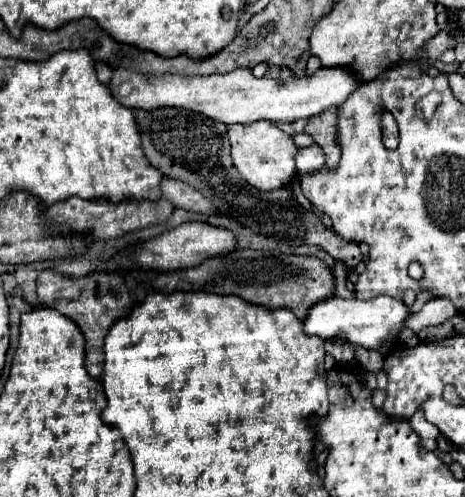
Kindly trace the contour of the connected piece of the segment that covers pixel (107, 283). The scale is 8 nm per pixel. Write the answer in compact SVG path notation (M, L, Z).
M40 271L40 277L36 281L38 285L38 299L42 305L52 307L56 311L60 311L62 315L70 317L82 331L84 339L86 339L86 371L100 379L104 367L104 337L110 329L110 325L118 319L118 317L126 317L132 309L132 293L126 287L124 279L120 273L114 271L94 271L86 277L78 277L72 279L68 275L62 275L58 271Z

